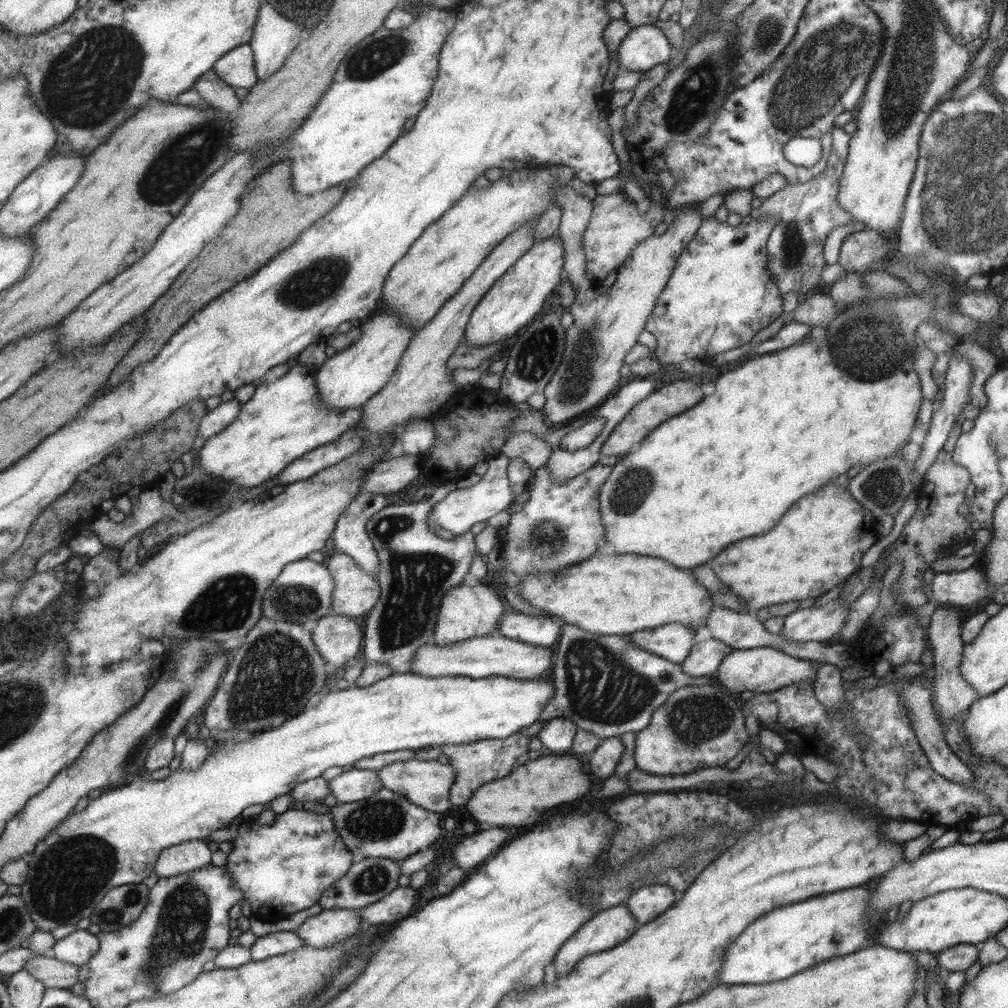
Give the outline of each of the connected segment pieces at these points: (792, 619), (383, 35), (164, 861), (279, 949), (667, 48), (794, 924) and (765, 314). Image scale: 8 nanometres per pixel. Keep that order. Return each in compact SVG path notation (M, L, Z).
M840 598L821 607L797 609L784 617L778 636L791 642L821 641L830 643L845 624L848 604Z
M423 8L409 26L396 30L381 27L345 53L333 74L331 85L290 138L291 147L286 159L292 166L292 189L296 195L325 190L345 181L353 182L366 164L391 147L401 134L405 120L417 116L430 95L438 74L441 45L454 25L455 10Z
M207 840L183 841L161 852L154 872L159 878L191 872L210 864L211 853Z
M277 931L256 937L255 942L248 949L250 950L251 961L258 961L291 952L301 945L305 944L300 942L295 931Z
M651 25L632 28L615 52L619 69L643 72L669 60L672 46L662 32Z
M870 886L815 895L758 916L728 945L717 980L721 984L763 984L794 976L831 957L862 949L870 936Z
M714 215L707 217L701 221L699 228L695 231L693 238L687 243L687 246L681 251L681 254L677 257L675 266L671 271L671 276L667 279L663 291L656 297L655 306L651 311L651 314L647 317L646 325L644 329L649 331L656 338L656 347L652 351L652 356L663 364L677 364L685 362L685 360L691 360L695 358L703 358L703 356L715 356L715 354L721 354L721 352L727 352L731 348L735 348L749 342L753 335L765 328L770 322L773 322L781 313L781 302L783 302L782 295L777 291L775 287L775 281L772 280L772 276L768 273L766 267L766 240L768 239L769 231L779 222L776 222L778 218L758 218L755 220L750 215L741 216L740 223L736 226L730 226L723 222L715 220Z

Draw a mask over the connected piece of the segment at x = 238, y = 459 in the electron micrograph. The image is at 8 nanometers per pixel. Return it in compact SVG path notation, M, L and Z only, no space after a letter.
M297 362L273 382L257 382L253 395L240 406L237 418L219 434L205 439L204 445L195 450L196 464L210 477L219 477L221 481L225 479L227 483L235 483L248 490L259 486L267 478L274 478L282 468L302 454L329 444L342 434L354 430L362 422L362 406L342 411L326 407L318 397L315 373L315 369Z

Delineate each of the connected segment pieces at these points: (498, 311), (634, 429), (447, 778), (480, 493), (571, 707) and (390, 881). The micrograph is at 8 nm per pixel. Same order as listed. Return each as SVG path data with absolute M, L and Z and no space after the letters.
M557 234L533 243L487 290L464 328L462 347L478 347L513 337L535 318L563 277L564 250Z
M681 380L671 382L665 386L654 390L648 394L643 400L640 400L629 411L627 416L624 416L617 426L609 433L609 436L603 442L600 448L600 454L603 456L618 456L629 453L640 444L643 437L647 436L660 422L666 421L668 418L695 406L703 398L705 392L702 386L698 386L692 381Z
M413 758L395 761L377 771L377 779L383 788L404 796L411 804L419 808L440 814L451 812L451 808L454 808L448 799L449 787L453 778L455 778L453 769L448 764L441 764L436 760Z
M501 452L487 460L488 467L481 479L469 488L459 488L449 492L443 500L435 502L430 506L427 514L427 527L431 533L435 533L435 527L459 536L469 531L474 524L487 521L489 518L502 510L507 510L508 506L513 503L514 498L511 489L509 489L508 478L505 473L506 459Z
M556 619L561 632L556 640L550 674L555 692L538 720L567 717L578 729L597 735L600 740L618 737L643 730L649 724L652 712L674 690L697 686L697 680L682 672L677 663L637 648L624 636L599 636L560 619Z
M364 858L359 862L351 863L351 866L333 884L330 884L317 899L318 905L325 910L335 908L347 908L349 910L360 909L372 902L378 901L391 890L397 888L397 878L400 872L397 860L388 858Z

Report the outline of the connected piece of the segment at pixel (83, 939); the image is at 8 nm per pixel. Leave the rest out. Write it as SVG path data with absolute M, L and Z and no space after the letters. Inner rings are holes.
M77 929L70 935L58 939L52 951L52 955L82 968L91 957L100 949L101 943L96 934L87 929Z

